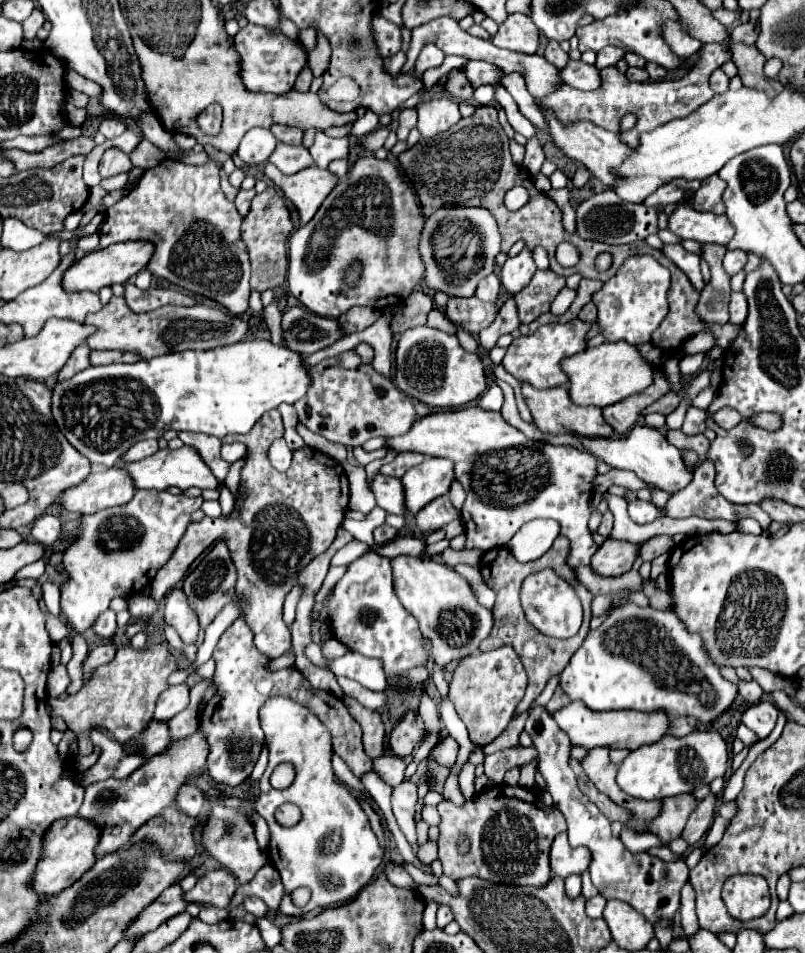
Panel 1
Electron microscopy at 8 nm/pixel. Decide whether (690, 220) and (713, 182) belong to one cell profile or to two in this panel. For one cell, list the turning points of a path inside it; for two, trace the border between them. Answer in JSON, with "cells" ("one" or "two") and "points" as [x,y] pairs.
{"cells":"two","points":[[690,203],[690,207],[694,208],[697,212],[712,212],[717,213],[718,215],[725,214]]}

